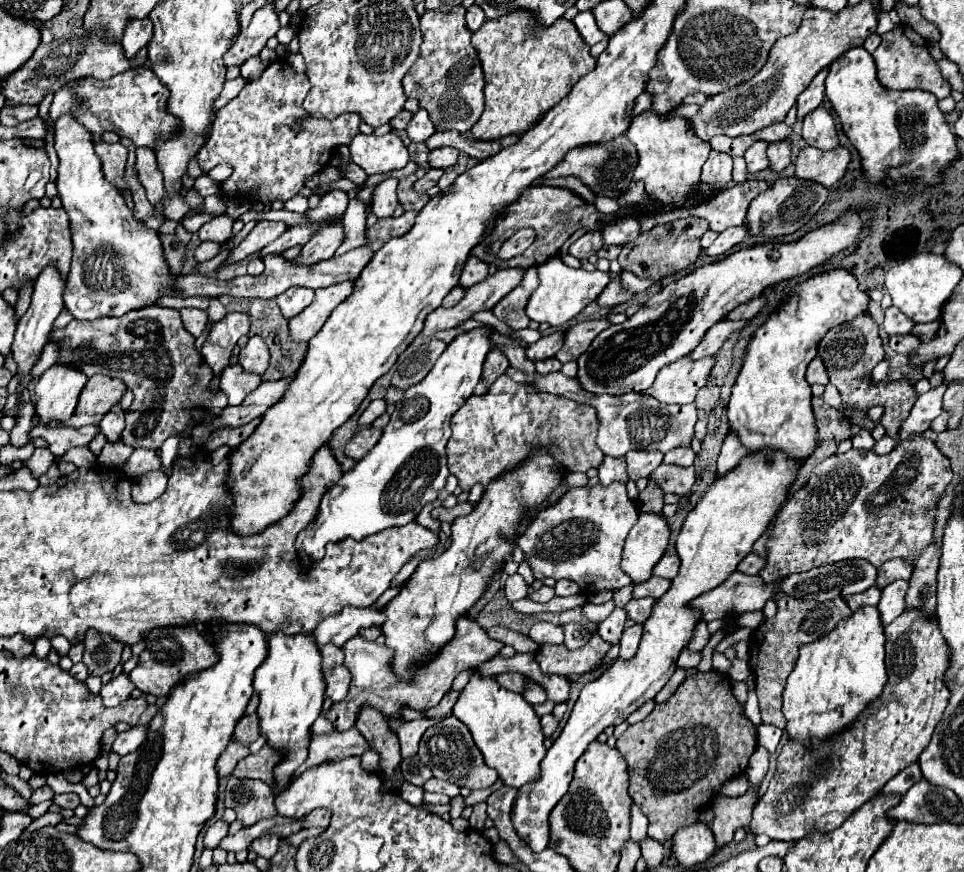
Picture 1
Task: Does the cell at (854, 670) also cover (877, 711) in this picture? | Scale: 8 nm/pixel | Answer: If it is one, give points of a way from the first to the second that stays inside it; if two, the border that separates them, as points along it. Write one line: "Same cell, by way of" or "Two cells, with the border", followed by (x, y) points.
Two cells, with the border (858, 716), (860, 712), (864, 711), (864, 708), (867, 708), (870, 702), (875, 701), (879, 697), (885, 684)

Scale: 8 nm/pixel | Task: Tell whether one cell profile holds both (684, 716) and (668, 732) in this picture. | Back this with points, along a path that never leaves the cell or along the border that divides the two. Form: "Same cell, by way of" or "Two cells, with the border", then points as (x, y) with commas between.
Same cell, by way of (676, 725)

